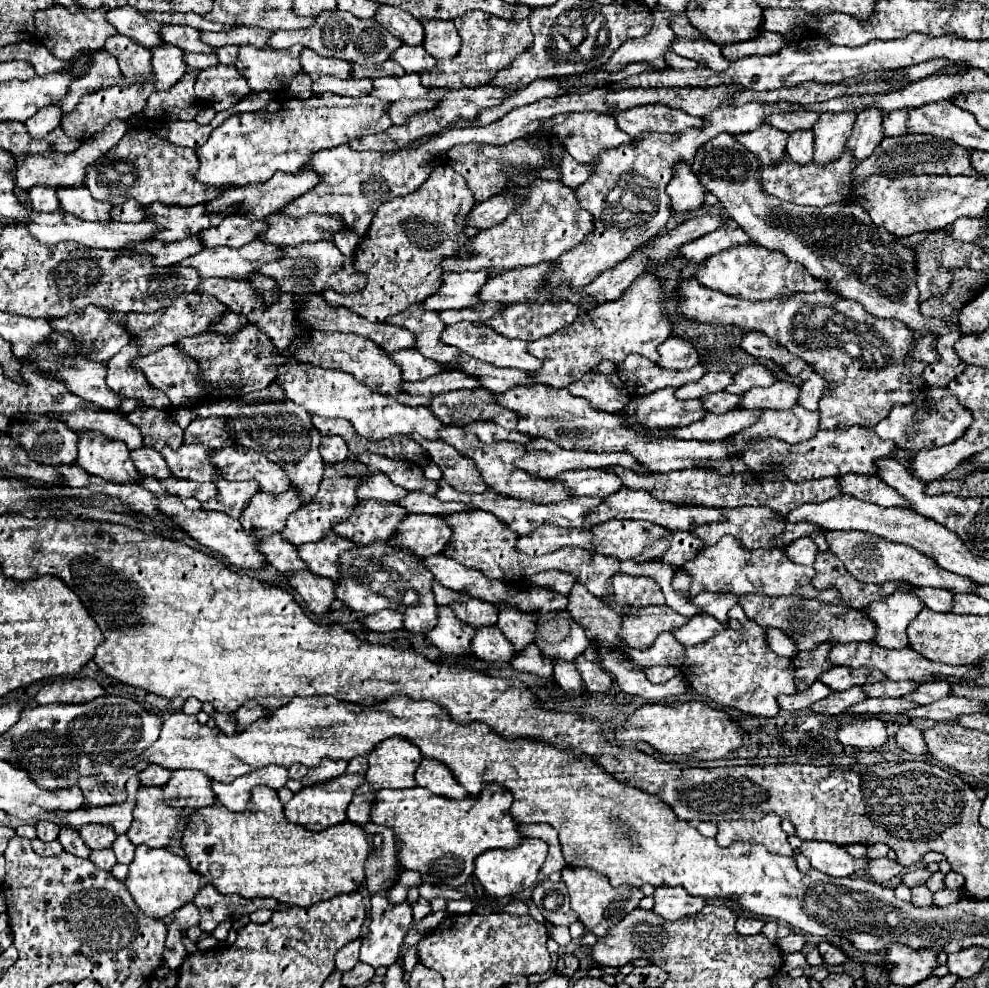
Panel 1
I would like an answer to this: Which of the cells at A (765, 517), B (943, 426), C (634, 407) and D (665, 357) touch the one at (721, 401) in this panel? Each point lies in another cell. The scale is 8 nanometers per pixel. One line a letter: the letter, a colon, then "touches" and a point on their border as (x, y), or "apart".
A: apart
B: apart
C: touches (703, 407)
D: apart

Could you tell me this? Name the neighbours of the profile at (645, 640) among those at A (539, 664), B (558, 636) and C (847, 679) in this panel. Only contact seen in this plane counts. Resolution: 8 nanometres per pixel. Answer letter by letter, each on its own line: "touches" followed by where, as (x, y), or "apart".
A: apart
B: apart
C: apart

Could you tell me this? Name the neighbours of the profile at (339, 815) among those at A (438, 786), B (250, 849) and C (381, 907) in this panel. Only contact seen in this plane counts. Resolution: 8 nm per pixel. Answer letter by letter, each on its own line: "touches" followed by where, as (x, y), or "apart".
A: apart
B: touches (307, 828)
C: apart

